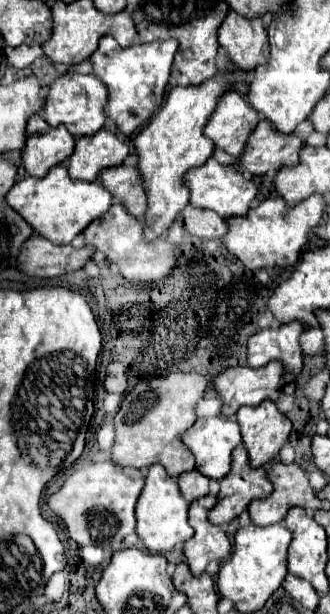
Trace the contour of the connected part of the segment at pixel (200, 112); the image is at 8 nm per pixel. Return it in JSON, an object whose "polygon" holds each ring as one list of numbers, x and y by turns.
{"polygon":[[216,75,198,87,174,87,166,97,164,107,160,107,150,123,134,137,134,147,138,155,136,167,140,171,140,179,148,197,148,209,144,215,146,241,154,241,164,235,178,213,182,213,182,209,188,205,190,193,188,187,182,185,182,177,188,169,202,165,214,151,214,143,204,137,202,129,212,115,218,97,226,91,230,79,230,75]]}

